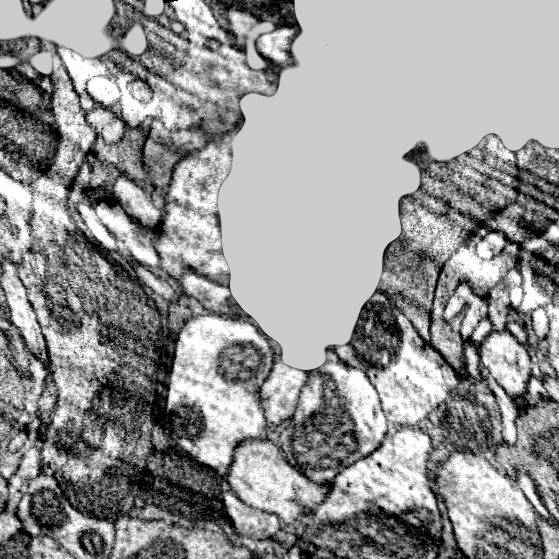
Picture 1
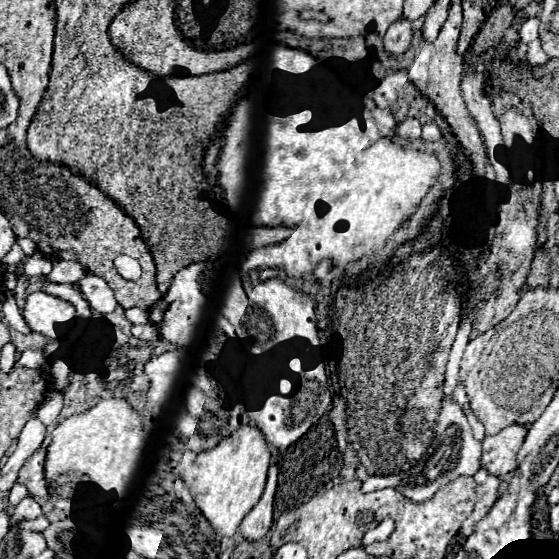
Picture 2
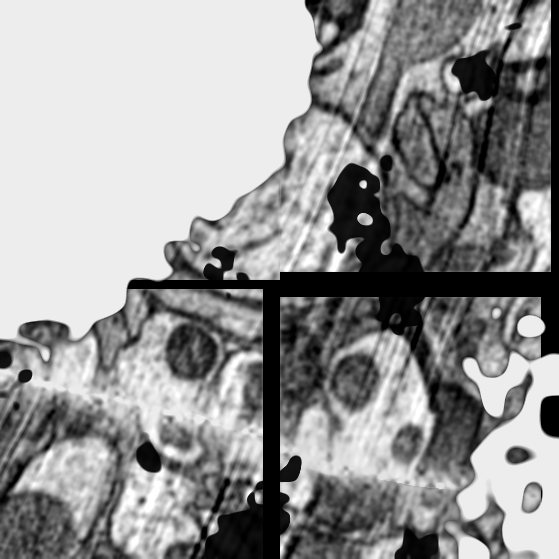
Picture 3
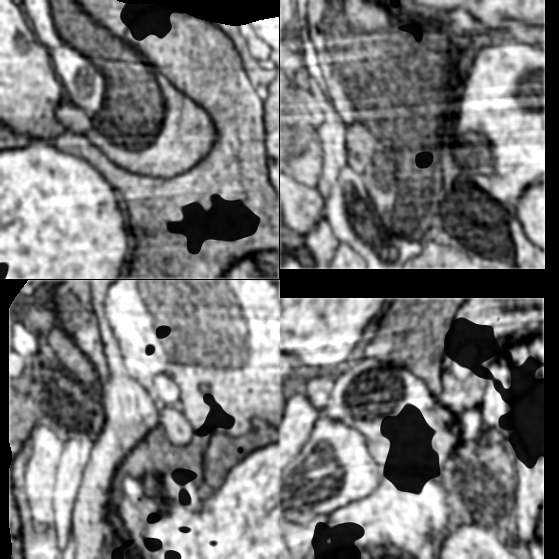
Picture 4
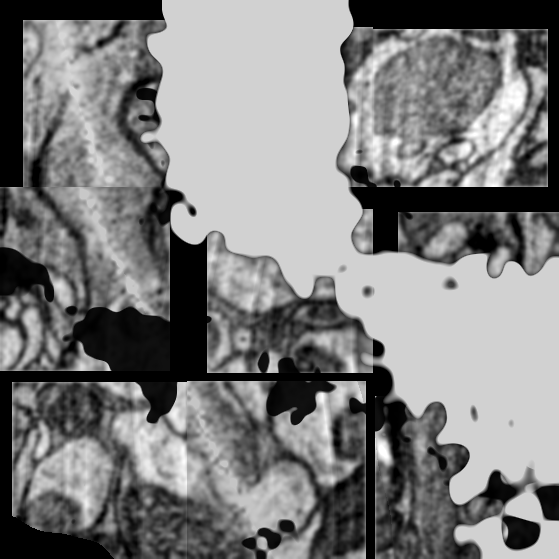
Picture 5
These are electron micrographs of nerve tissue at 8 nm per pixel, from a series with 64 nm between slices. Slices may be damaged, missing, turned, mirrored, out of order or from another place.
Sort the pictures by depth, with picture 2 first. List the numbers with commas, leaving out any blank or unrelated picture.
2, 4, 5, 1, 3

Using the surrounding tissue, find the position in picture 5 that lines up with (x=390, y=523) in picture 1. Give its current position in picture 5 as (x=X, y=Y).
(x=174, y=513)

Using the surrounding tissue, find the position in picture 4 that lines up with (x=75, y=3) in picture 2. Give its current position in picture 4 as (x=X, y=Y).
(x=241, y=118)

